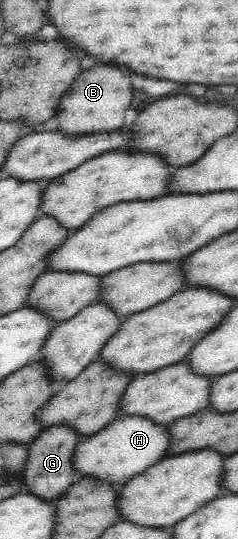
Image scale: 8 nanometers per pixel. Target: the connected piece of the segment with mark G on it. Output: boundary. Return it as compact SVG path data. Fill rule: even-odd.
M65 423L53 424L37 435L37 439L29 444L29 463L23 475L26 491L52 501L63 496L65 491L81 478L81 473L73 466L73 455L83 438L77 428Z

